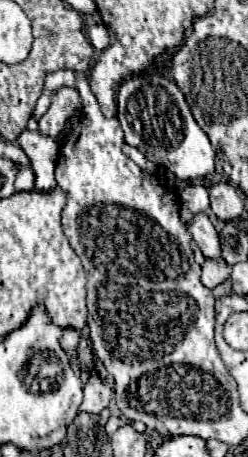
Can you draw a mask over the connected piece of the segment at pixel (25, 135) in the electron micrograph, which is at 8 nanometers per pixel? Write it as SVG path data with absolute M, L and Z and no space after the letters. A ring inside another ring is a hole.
M23 130L21 136L17 138L19 146L27 152L29 160L33 162L33 170L35 170L35 190L41 192L49 192L57 186L53 170L55 170L55 158L57 158L57 140L41 134L39 130L29 132Z

